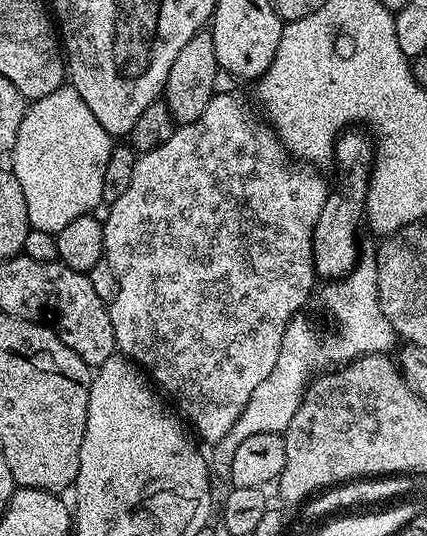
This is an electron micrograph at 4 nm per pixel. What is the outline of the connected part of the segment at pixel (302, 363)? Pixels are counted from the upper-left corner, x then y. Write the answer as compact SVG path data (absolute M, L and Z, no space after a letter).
M363 249L353 270L348 275L337 280L327 281L324 286L326 287L322 290L322 302L326 305L327 312L334 317L334 326L338 331L330 335L321 334L320 331L313 330L302 316L294 318L288 324L288 328L284 328L284 340L280 340L280 356L276 356L276 365L272 367L272 372L268 372L266 379L253 390L247 407L240 414L240 420L236 420L236 424L232 426L228 436L213 443L211 450L214 451L209 451L208 465L215 479L229 479L232 472L232 456L236 456L236 448L240 448L240 444L244 444L244 440L248 440L248 436L258 436L260 432L285 435L292 416L296 416L296 408L306 395L306 388L310 385L312 376L319 372L329 371L331 368L341 367L345 363L354 361L355 358L363 358L366 354L385 354L393 349L391 347L394 342L396 343L396 333L388 316L380 308L378 259L373 249Z

